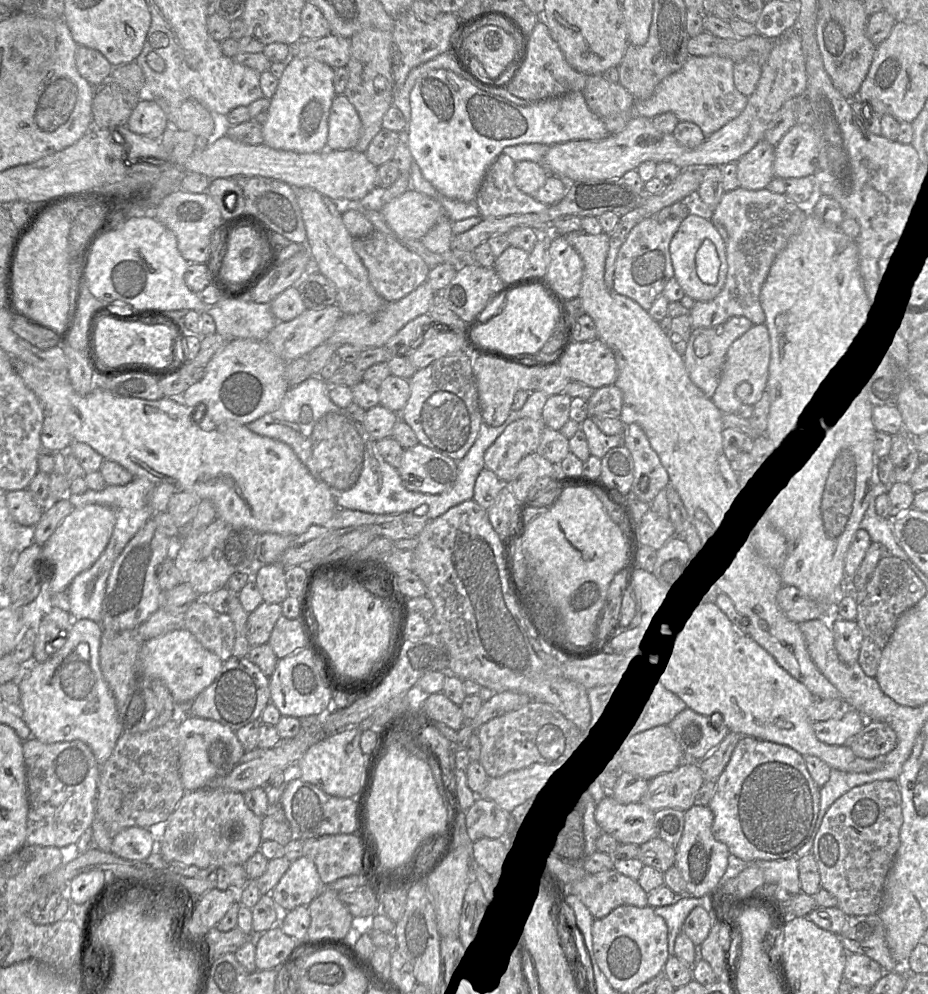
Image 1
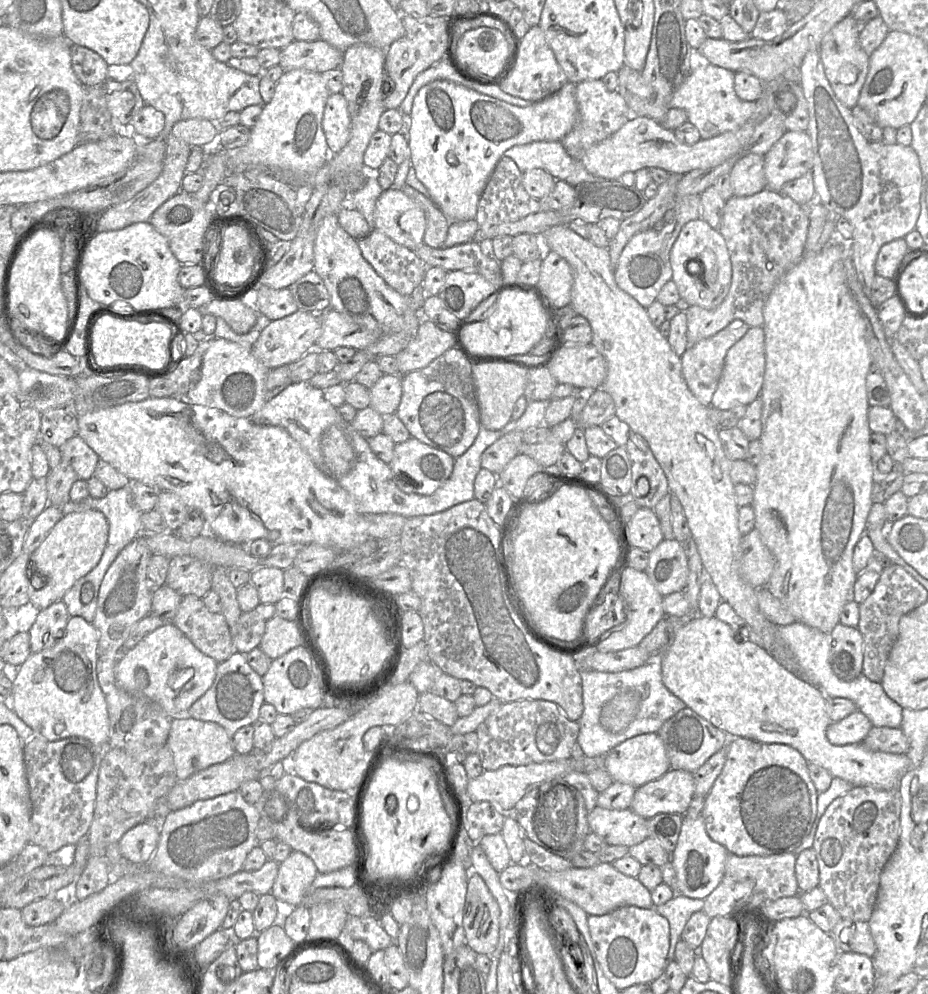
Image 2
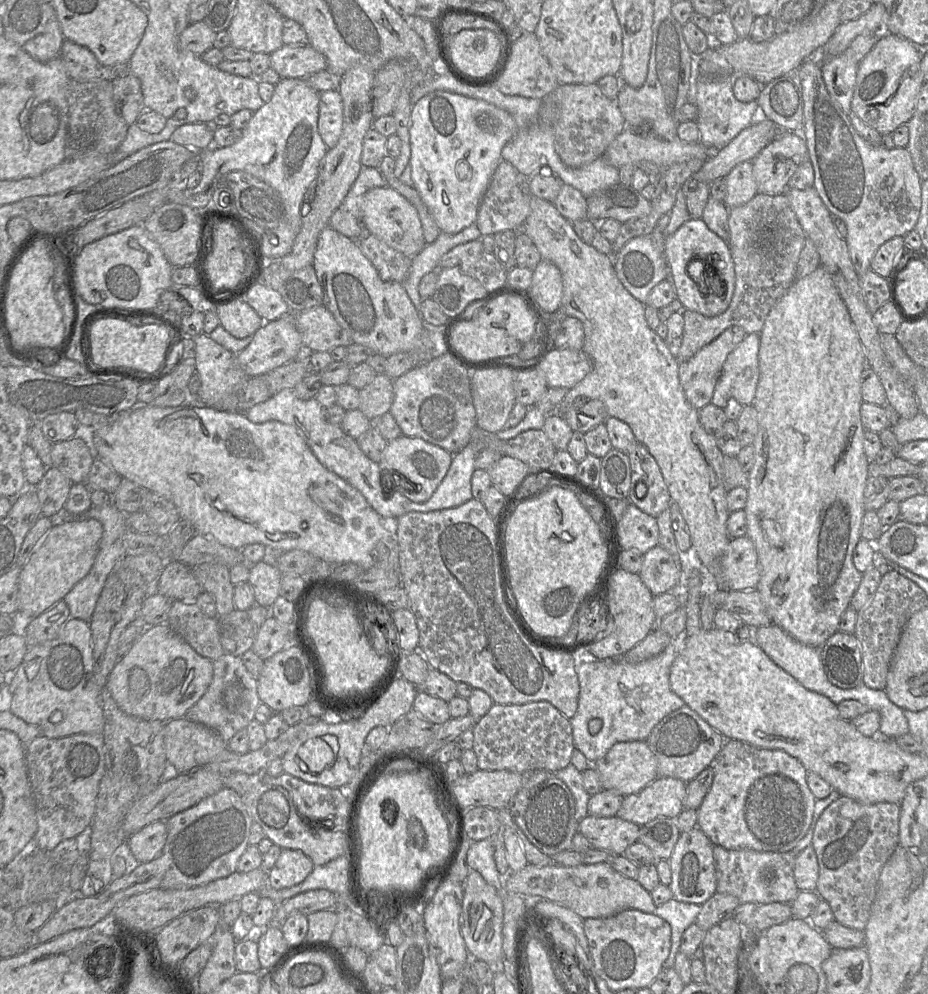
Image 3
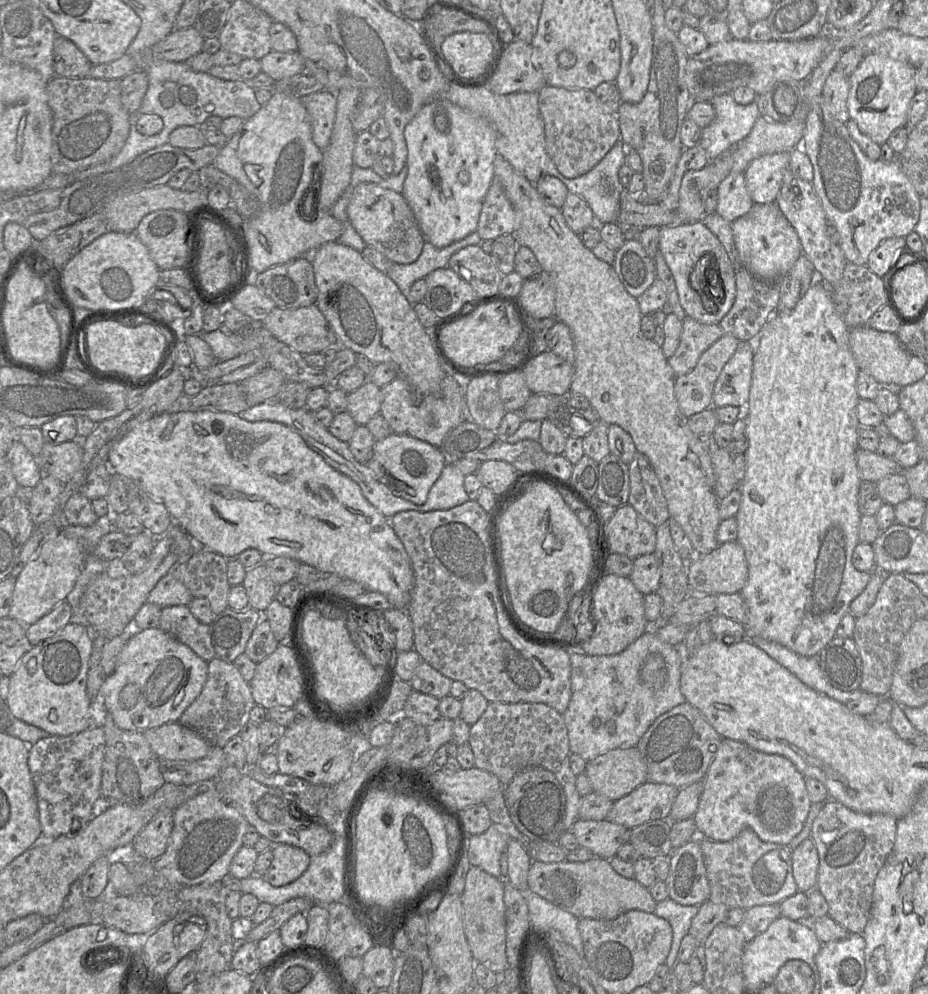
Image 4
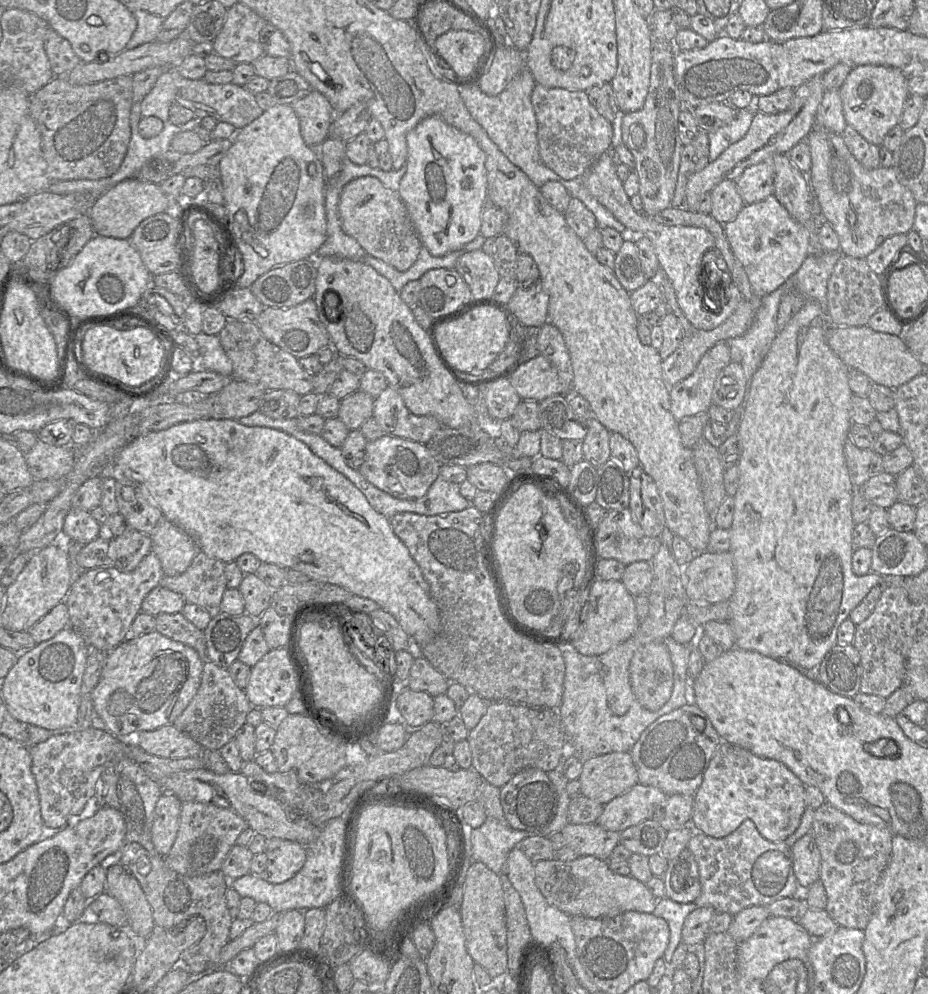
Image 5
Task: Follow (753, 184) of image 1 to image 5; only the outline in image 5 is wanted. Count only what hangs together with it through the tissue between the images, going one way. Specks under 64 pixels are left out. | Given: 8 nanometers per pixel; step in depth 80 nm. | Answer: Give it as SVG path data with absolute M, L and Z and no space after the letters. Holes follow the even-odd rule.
M723 180L710 193L712 199L710 215L721 224L733 221L745 206L735 180Z

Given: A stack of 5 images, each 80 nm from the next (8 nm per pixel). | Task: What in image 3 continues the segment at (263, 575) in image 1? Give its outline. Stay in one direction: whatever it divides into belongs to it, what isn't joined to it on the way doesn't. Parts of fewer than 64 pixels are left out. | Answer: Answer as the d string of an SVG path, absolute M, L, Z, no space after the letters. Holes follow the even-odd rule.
M260 561L249 567L248 583L251 585L257 605L271 608L280 596L283 574L273 561Z

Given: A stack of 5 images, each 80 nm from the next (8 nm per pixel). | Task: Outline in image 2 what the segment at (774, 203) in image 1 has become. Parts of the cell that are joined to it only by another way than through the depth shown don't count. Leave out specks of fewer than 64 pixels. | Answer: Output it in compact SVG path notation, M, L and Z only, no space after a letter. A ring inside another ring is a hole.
M768 188L751 196L732 196L725 202L719 232L725 239L730 254L731 286L725 299L718 307L708 310L694 305L684 311L687 318L688 347L715 335L735 320L741 320L749 327L763 327L763 308L769 295L780 279L804 257L808 226L809 218L806 207L781 192Z

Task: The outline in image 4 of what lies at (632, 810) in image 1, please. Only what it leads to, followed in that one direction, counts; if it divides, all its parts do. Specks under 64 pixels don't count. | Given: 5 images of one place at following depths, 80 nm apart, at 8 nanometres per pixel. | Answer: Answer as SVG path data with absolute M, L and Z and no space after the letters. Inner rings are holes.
M578 819L568 831L575 835L579 846L589 849L594 857L605 859L616 856L618 849L629 842L630 837L630 829L607 819Z

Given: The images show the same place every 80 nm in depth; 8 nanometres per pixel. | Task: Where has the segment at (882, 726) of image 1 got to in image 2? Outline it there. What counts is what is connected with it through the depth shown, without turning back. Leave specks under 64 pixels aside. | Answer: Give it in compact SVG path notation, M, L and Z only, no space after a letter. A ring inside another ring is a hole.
M872 727L861 743L872 751L907 754L909 741L900 728Z

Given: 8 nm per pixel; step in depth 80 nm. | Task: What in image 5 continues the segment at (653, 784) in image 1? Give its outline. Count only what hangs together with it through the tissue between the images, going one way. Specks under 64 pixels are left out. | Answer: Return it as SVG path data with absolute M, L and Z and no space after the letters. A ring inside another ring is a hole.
M637 783L604 804L596 823L620 833L645 820L658 819L658 811L664 810L667 798L668 795L659 788Z

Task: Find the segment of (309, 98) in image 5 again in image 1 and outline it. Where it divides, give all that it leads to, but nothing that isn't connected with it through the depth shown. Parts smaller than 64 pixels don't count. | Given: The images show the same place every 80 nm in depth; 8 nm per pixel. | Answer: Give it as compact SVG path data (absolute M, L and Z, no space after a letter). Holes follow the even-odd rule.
M336 95L328 117L327 149L353 149L360 138L361 127L355 107L345 95Z

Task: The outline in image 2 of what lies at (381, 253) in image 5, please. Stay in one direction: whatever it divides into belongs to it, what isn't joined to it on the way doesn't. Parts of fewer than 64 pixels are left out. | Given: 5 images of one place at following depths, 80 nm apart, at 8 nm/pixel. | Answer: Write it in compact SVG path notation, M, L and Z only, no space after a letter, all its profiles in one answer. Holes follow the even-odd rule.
M389 188L376 201L374 228L414 251L424 243L426 218L423 210L402 190Z

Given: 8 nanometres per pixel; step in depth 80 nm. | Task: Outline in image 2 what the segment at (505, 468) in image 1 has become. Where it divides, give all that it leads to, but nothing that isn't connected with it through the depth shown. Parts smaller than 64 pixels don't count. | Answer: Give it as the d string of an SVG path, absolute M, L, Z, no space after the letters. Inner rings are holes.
M509 432L486 448L481 456L481 467L499 475L507 464L520 453L523 432Z

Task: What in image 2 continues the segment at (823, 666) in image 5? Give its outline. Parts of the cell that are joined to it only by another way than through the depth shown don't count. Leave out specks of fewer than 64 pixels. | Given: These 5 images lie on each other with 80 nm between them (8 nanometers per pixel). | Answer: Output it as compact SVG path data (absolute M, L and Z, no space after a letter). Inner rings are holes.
M840 622L830 633L829 663L835 676L852 681L862 674L863 638L857 627Z

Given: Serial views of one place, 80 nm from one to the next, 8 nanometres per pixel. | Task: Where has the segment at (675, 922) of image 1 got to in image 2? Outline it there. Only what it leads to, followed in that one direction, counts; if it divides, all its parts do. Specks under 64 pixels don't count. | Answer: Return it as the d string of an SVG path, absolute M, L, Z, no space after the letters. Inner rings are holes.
M676 894L666 903L658 906L653 905L651 907L669 922L670 945L666 958L666 966L669 962L674 960L676 944L681 939L682 931L688 919L693 913L701 911L703 906L704 900L702 899L693 899Z

